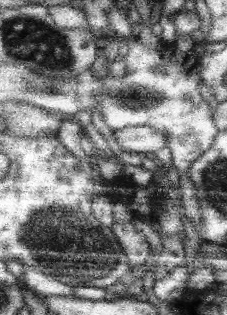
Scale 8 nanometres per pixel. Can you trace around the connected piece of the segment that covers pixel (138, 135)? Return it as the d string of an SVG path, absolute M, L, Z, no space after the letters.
M146 126L125 127L114 134L118 147L128 153L150 156L166 146L165 135Z

